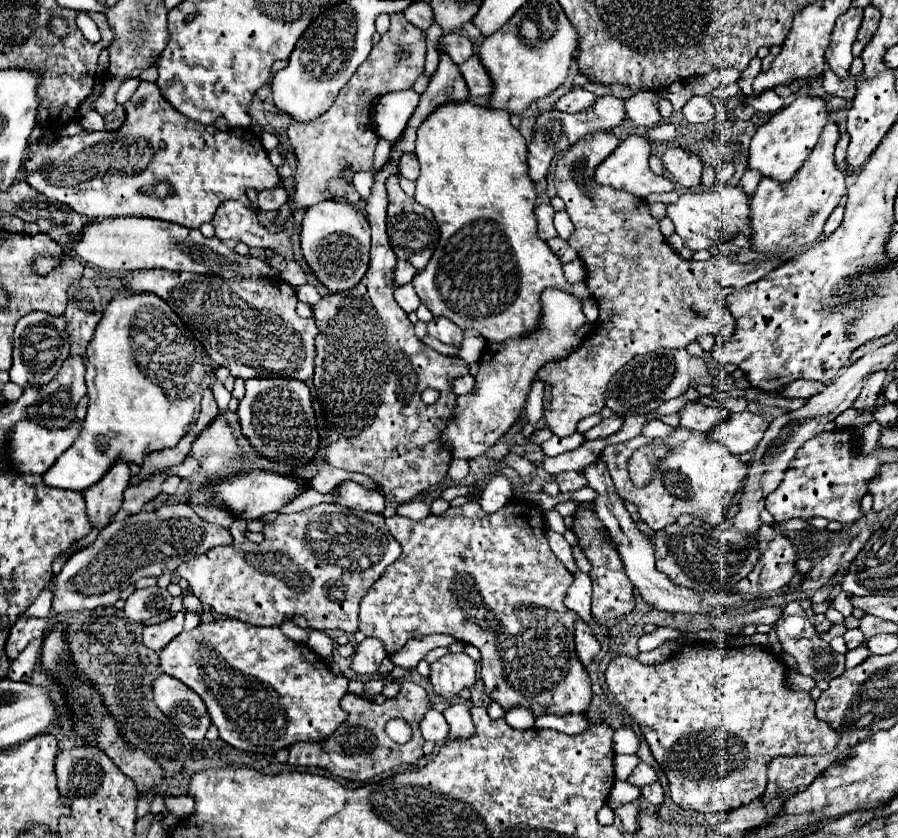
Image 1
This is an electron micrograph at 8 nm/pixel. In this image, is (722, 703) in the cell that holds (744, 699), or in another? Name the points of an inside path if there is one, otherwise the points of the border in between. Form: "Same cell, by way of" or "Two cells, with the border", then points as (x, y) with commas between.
Same cell, by way of (733, 700)

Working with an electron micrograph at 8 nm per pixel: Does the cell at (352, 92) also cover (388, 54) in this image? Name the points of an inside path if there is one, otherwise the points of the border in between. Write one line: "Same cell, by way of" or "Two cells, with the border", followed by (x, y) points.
Same cell, by way of (369, 85)

